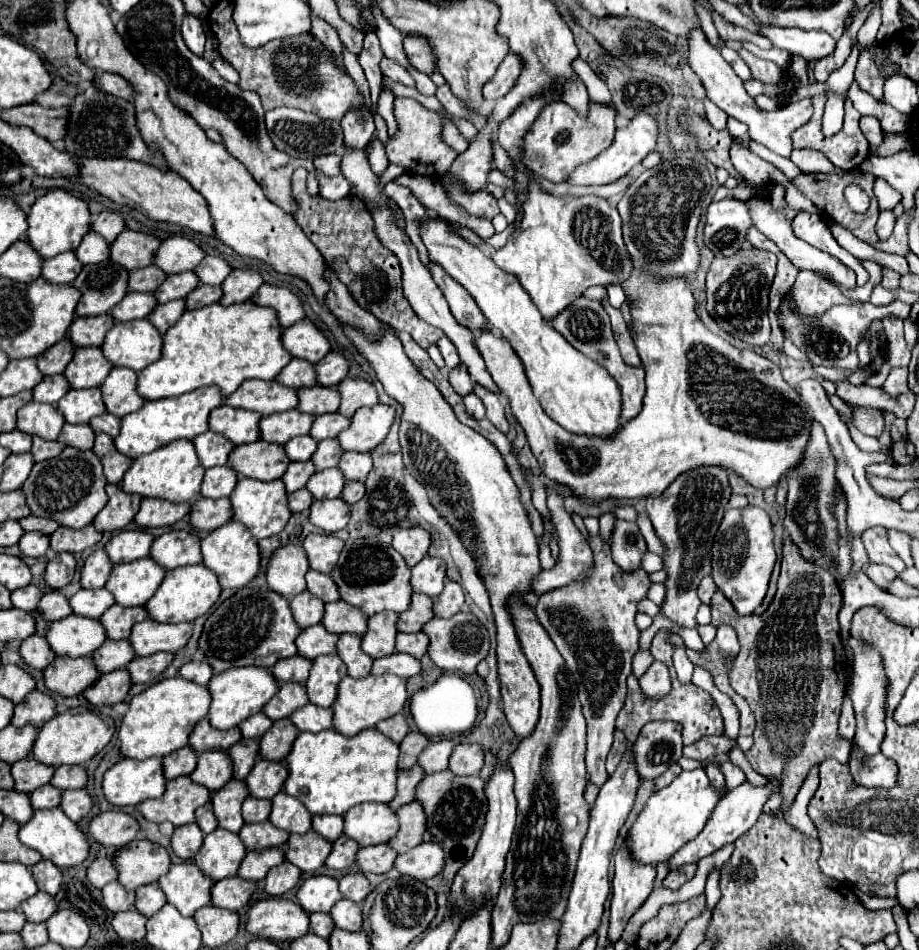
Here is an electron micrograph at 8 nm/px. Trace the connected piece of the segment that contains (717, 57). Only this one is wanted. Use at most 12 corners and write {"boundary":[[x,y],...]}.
{"boundary":[[700,29],[690,65],[708,99],[748,125],[748,137],[790,157],[812,99],[768,113]]}

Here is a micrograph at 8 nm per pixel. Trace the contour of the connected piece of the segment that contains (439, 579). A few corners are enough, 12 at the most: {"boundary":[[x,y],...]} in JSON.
{"boundary":[[424,557],[412,567],[416,593],[436,597],[444,587],[446,563]]}

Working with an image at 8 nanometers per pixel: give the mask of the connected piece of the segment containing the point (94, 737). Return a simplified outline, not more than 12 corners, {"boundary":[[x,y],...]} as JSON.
{"boundary":[[62,713],[38,729],[32,759],[82,765],[102,751],[114,723]]}

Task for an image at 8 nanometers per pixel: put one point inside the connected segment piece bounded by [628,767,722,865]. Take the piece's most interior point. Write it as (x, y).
(674, 815)

